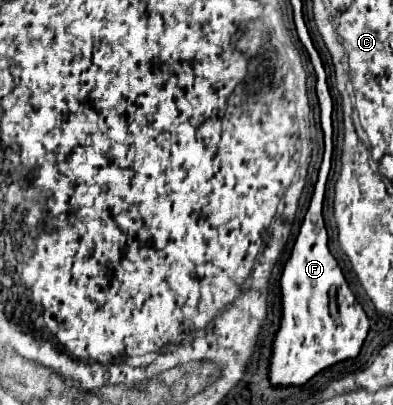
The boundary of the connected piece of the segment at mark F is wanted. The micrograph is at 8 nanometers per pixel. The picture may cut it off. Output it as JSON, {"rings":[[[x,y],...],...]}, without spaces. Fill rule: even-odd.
{"rings":[[[295,24],[295,26],[297,26],[299,40],[305,46],[315,71],[315,89],[319,108],[321,108],[324,153],[321,168],[319,168],[319,176],[317,176],[317,182],[315,182],[315,188],[313,188],[309,210],[303,218],[299,236],[293,244],[291,256],[285,262],[283,272],[281,272],[281,280],[279,280],[279,286],[281,286],[281,322],[279,322],[279,330],[273,338],[273,354],[269,358],[269,372],[267,372],[269,382],[271,382],[273,388],[301,386],[321,370],[325,370],[325,368],[329,368],[337,362],[357,358],[357,354],[361,352],[361,346],[367,338],[367,332],[369,332],[369,318],[367,318],[365,310],[361,308],[361,304],[357,302],[355,294],[351,292],[337,260],[333,258],[333,254],[329,252],[329,246],[327,246],[329,238],[327,238],[327,230],[325,230],[325,224],[323,224],[321,208],[323,208],[325,182],[327,182],[327,176],[329,176],[329,170],[331,170],[331,160],[333,160],[333,98],[331,98],[331,92],[329,91],[325,66],[321,62],[319,52],[313,46],[307,24]],[[331,288],[335,288],[335,312],[331,310],[331,304],[333,304]]]}

